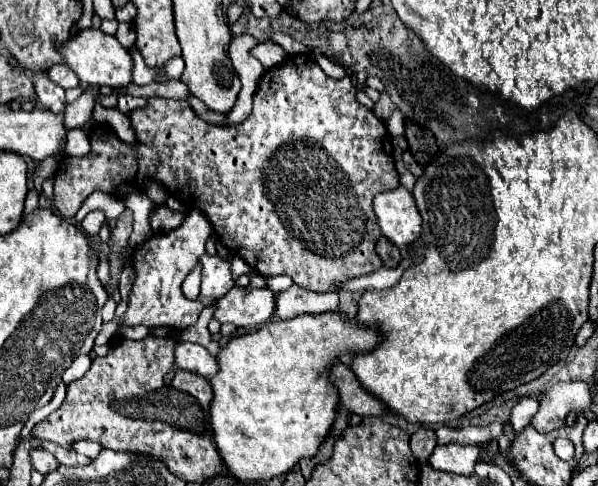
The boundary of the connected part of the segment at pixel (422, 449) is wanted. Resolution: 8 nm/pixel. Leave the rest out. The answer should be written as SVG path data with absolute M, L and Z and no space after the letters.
M419 429L411 435L409 445L419 463L429 463L429 457L437 445L436 435L431 429Z

